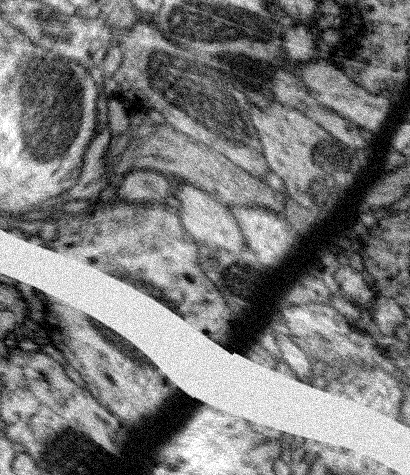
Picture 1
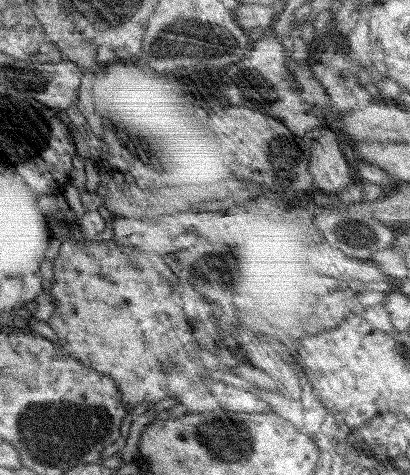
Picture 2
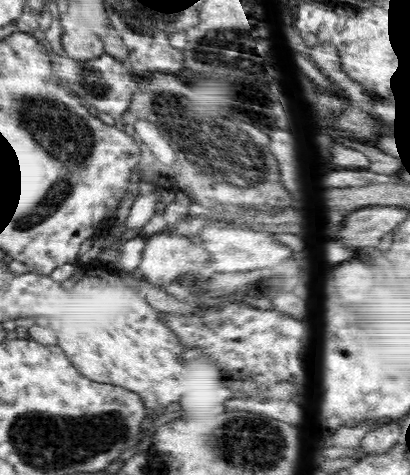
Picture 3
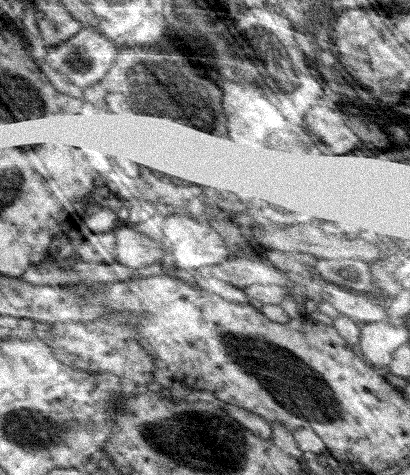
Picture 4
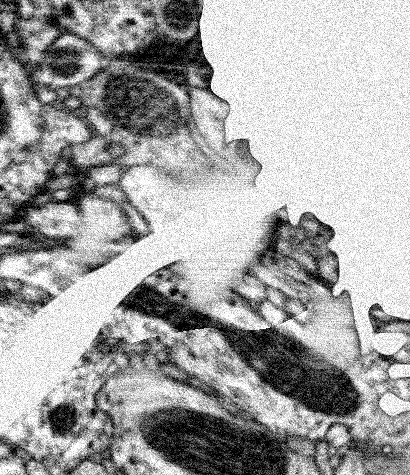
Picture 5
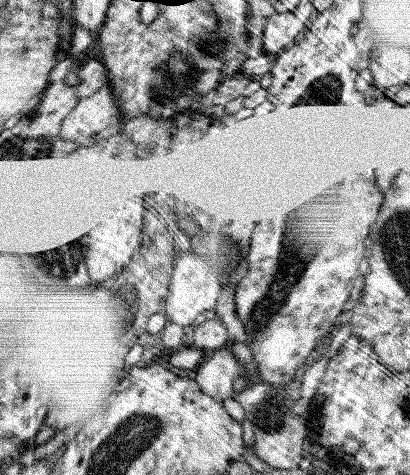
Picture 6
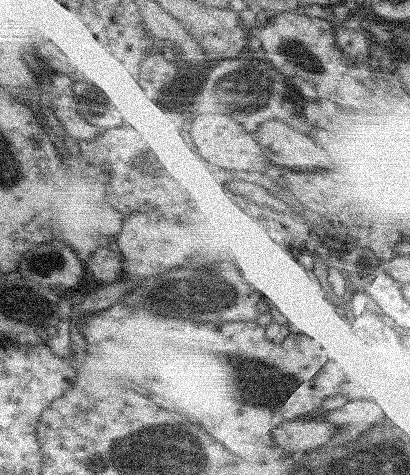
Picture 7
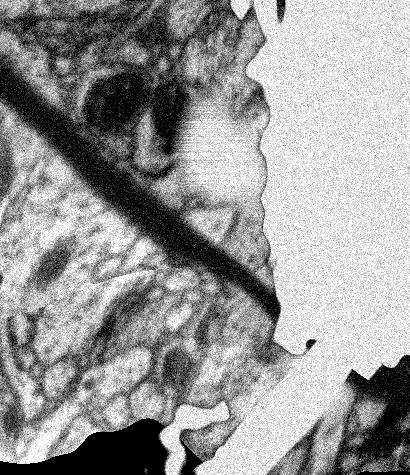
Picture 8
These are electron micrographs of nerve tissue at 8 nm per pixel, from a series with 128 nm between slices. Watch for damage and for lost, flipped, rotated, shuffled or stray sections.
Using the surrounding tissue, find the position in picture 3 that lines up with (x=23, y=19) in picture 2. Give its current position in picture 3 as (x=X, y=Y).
(x=71, y=9)

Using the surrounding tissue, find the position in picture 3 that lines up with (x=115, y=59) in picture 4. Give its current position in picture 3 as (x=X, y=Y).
(x=141, y=88)

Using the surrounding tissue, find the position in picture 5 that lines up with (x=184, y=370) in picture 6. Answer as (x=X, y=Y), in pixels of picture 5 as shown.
(x=46, y=189)

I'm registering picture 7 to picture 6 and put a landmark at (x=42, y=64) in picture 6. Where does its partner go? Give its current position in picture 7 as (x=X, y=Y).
(x=375, y=101)

